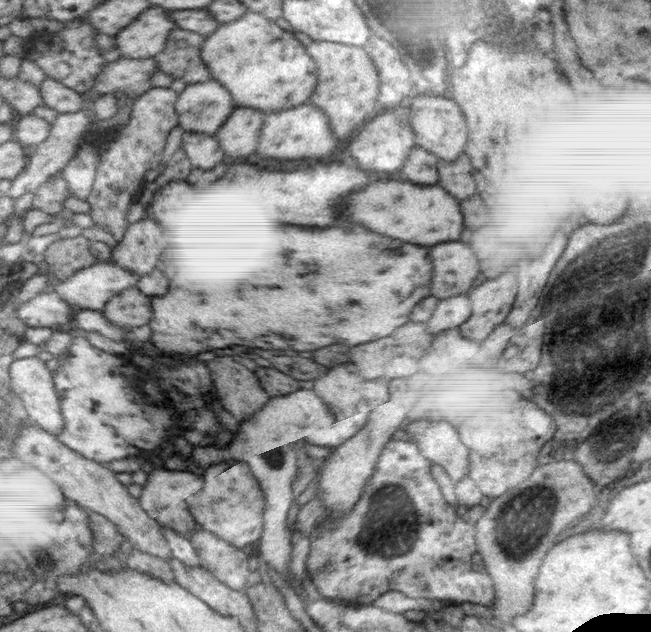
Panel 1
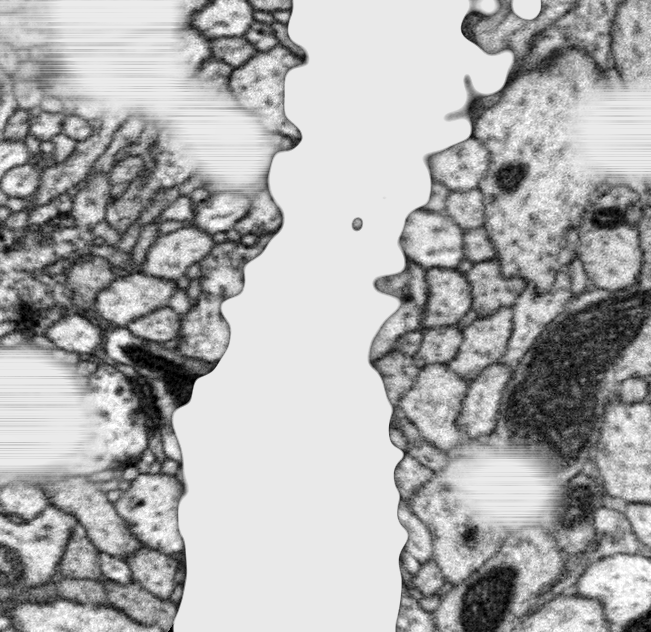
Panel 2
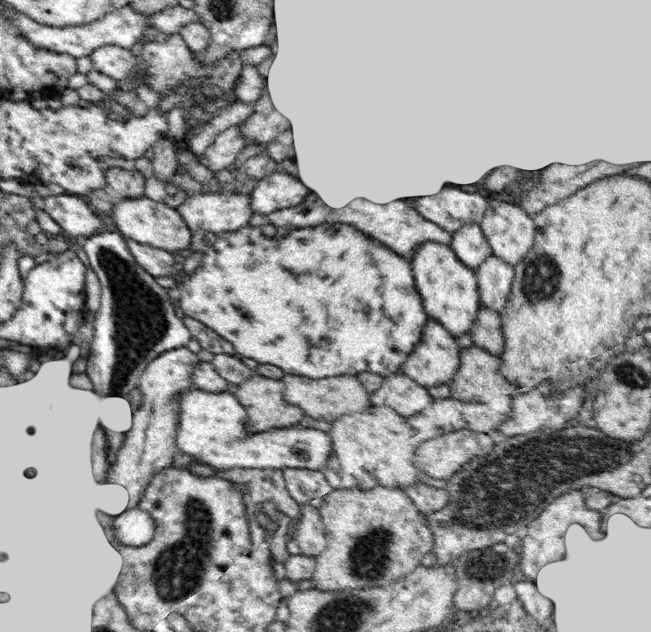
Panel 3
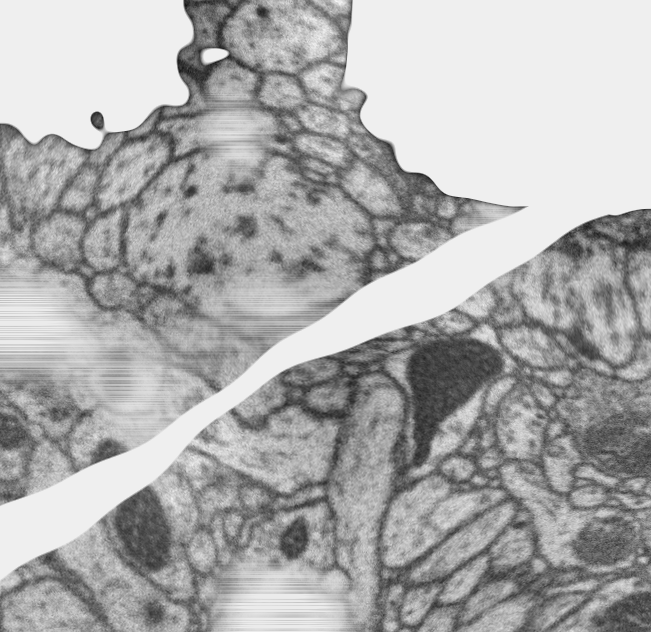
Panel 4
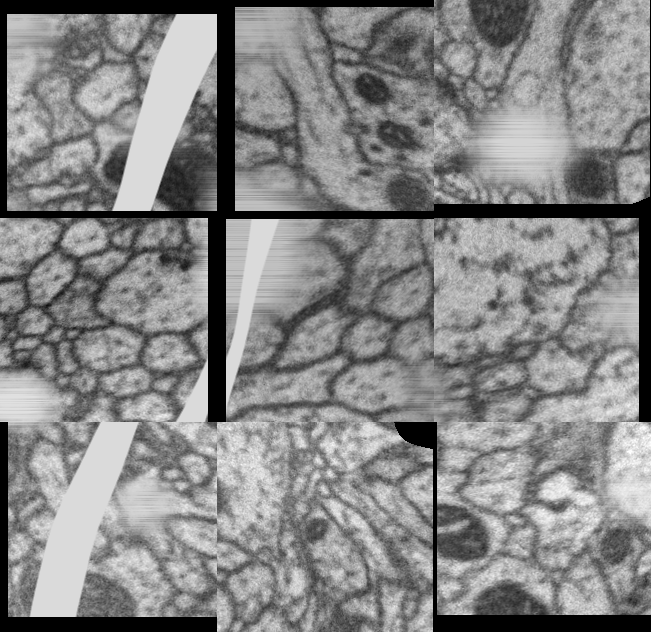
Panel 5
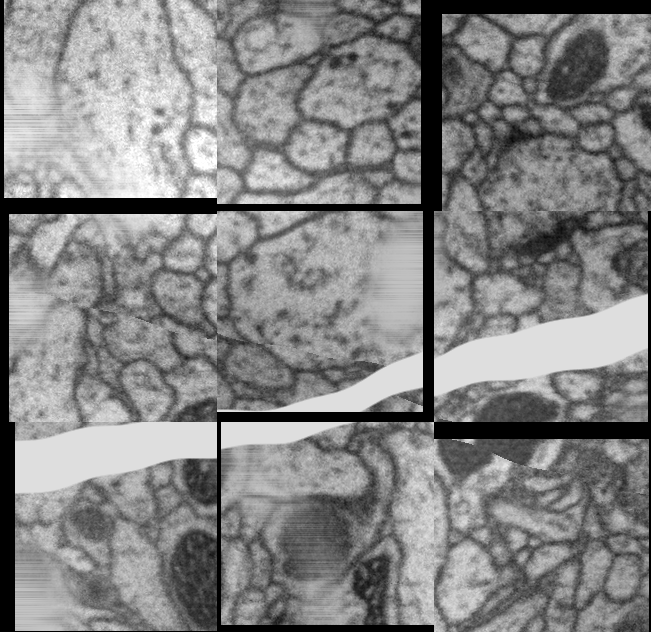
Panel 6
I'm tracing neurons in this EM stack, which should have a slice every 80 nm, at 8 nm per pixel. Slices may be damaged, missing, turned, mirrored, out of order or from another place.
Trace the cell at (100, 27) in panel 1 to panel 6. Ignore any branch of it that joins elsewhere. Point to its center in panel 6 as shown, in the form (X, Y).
(528, 55)

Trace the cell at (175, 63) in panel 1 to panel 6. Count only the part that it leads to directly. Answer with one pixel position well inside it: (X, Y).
(467, 82)

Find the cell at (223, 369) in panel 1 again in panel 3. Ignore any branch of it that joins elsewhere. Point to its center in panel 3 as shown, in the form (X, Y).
(150, 447)

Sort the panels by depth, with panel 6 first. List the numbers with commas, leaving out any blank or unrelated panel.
6, 5, 4, 3, 2, 1

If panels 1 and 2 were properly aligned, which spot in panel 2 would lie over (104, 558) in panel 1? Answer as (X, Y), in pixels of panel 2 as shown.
(27, 579)

